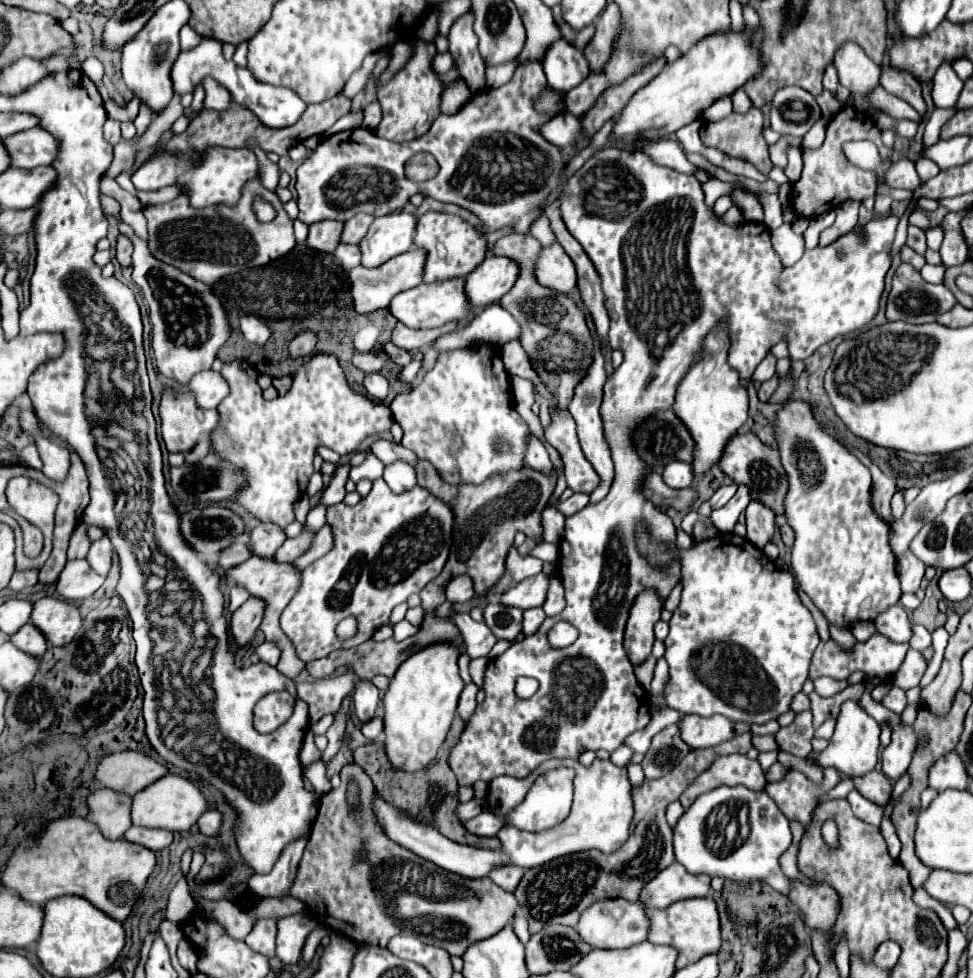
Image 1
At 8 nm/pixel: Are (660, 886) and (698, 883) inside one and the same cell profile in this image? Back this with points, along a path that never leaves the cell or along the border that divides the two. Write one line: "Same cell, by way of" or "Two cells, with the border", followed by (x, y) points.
Same cell, by way of (668, 886)

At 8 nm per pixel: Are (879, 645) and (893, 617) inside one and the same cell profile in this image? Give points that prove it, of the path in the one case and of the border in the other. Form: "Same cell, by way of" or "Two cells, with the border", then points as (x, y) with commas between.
Two cells, with the border (877, 633), (887, 636), (888, 638), (890, 638), (890, 640), (893, 640), (894, 642), (908, 644)

